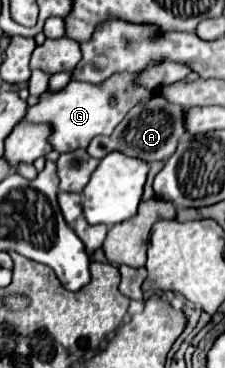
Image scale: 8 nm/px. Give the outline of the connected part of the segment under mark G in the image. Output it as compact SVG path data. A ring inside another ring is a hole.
M116 74L102 84L88 84L88 82L78 82L72 80L66 88L58 92L46 92L40 96L38 104L30 106L22 118L22 122L30 124L46 124L50 126L50 136L48 144L52 146L54 152L66 154L74 152L78 148L86 148L94 136L108 136L120 124L120 120L128 114L128 110L136 104L144 104L152 94L146 90L134 86L134 78L138 74ZM116 96L116 106L110 104L110 100Z

